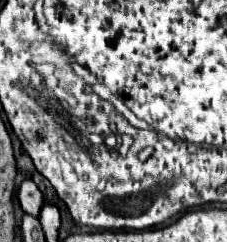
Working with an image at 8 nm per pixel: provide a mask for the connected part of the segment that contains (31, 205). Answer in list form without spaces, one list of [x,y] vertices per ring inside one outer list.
[[[25,179],[19,189],[17,189],[17,199],[19,199],[19,205],[25,213],[29,215],[39,215],[39,209],[43,205],[43,195],[41,191],[37,189],[37,185],[31,181],[31,179]]]

